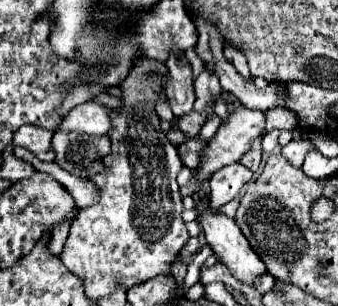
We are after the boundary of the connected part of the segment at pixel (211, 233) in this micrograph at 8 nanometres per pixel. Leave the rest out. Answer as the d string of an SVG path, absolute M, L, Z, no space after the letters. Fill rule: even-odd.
M205 206L201 226L213 254L223 266L229 268L229 272L237 280L255 286L255 280L267 274L263 260L251 250L249 242L245 240L233 218L227 218L219 210L211 212L211 208Z

